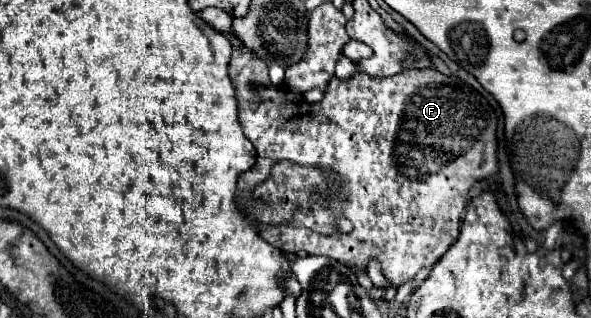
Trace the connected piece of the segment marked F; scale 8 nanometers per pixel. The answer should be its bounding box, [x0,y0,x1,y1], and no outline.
[234,56,498,286]

